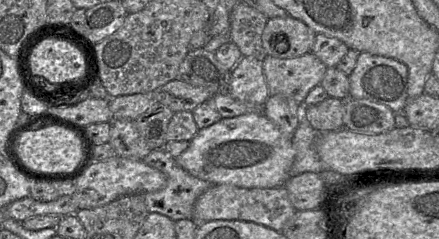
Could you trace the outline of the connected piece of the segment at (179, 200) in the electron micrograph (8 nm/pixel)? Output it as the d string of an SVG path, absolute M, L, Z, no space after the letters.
M163 149L152 150L142 161L167 177L163 189L144 194L148 212L165 215L174 222L192 219L196 200L212 184L188 173Z

